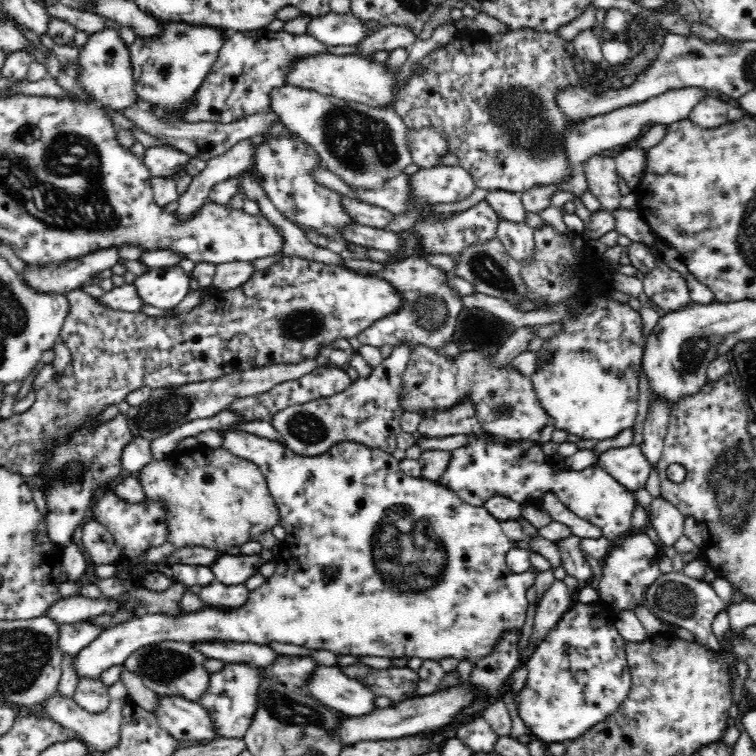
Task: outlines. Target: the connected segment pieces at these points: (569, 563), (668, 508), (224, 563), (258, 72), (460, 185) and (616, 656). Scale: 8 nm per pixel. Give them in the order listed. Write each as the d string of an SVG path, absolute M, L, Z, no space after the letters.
M571 536L571 540L557 542L563 558L563 567L568 575L576 578L580 584L586 585L598 572L591 568L580 546L580 537Z
M661 496L653 499L647 512L649 531L654 537L659 536L662 544L671 552L673 544L684 535L685 516Z
M223 554L220 558L216 558L209 567L216 581L226 586L244 586L250 576L258 574L260 566L262 566L260 555Z
M267 27L253 31L229 31L216 62L210 72L202 80L202 84L192 94L190 104L180 112L169 112L163 106L147 104L138 100L138 107L156 115L160 121L191 122L234 122L244 116L268 110L270 93L284 86L284 74L290 67L290 62L308 54L327 52L326 45L313 36L295 35L285 30L270 31Z
M438 165L412 174L414 199L420 203L454 204L466 200L476 190L474 178L464 168Z
M600 598L593 603L571 606L530 656L526 663L528 678L517 703L520 719L536 739L543 743L576 740L616 712L630 693L630 668L625 658L625 641L615 625L615 611Z

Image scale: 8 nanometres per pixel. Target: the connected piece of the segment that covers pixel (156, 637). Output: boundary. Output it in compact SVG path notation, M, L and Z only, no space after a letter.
M244 431L222 432L224 439L223 449L230 451L240 458L249 460L258 465L262 471L270 495L278 507L278 526L285 529L286 535L281 545L284 547L282 556L277 556L277 564L272 576L266 579L256 590L250 591L246 604L238 608L213 608L206 606L195 611L180 612L180 614L166 614L165 612L141 613L126 622L120 622L114 626L108 627L102 631L102 634L88 645L88 648L78 652L76 658L76 671L80 679L92 678L99 679L104 670L117 664L123 664L134 652L140 648L146 648L148 645L162 644L162 642L184 642L195 645L196 642L246 642L258 645L270 645L272 642L282 644L293 644L305 646L312 651L328 650L335 655L352 655L361 657L386 657L391 659L400 659L401 657L418 657L426 660L440 661L452 657L458 661L469 661L472 665L480 662L486 656L494 654L494 648L500 642L500 637L510 631L521 632L524 621L526 620L526 611L528 610L528 599L526 592L531 586L534 586L536 577L540 570L530 564L530 568L522 574L512 572L512 569L506 564L506 554L511 548L521 548L530 554L529 541L526 538L521 541L510 540L506 533L501 529L501 524L496 517L492 516L485 507L475 507L462 501L454 491L448 487L439 485L437 482L426 480L424 478L414 478L404 474L399 467L399 460L392 456L392 453L384 452L378 448L369 448L364 444L356 442L342 442L332 446L324 454L316 456L300 456L294 451L286 448L278 441L272 441L261 438Z

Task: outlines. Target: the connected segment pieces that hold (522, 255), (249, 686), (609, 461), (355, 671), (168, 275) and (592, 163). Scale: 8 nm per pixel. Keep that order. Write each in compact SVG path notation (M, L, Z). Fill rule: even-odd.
M500 219L498 238L505 250L520 264L529 261L536 252L534 230L527 224L515 224L508 219Z
M227 663L222 670L212 674L210 686L200 699L200 705L210 712L219 736L243 738L256 716L264 682L263 670L246 664Z
M640 445L610 448L599 455L597 465L632 492L646 486L650 474L650 461L642 453Z
M357 663L354 666L339 667L345 676L364 684L376 697L386 696L399 701L411 698L406 695L413 692L419 680L417 672L407 666L375 670L364 663Z
M174 264L168 267L150 268L144 275L136 277L133 285L144 304L161 309L172 309L178 306L190 292L191 279L190 274L186 273L179 264Z
M608 154L593 156L588 160L584 174L588 190L596 197L602 209L610 212L620 209L638 210L637 198L634 194L624 197L620 192L619 176L617 176L615 160L612 156Z

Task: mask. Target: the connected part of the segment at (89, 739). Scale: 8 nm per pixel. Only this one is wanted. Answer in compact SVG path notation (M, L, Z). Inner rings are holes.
M119 680L112 688L110 706L105 712L102 712L102 714L88 713L86 710L83 710L73 698L62 697L58 690L54 692L52 697L46 698L44 703L40 703L38 710L53 722L77 732L79 740L98 755L102 752L106 752L106 750L110 750L112 746L118 744L122 725L122 710L124 710L124 706L126 706L128 698L130 698L128 690L124 687L122 680Z

